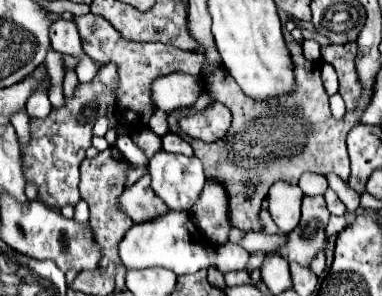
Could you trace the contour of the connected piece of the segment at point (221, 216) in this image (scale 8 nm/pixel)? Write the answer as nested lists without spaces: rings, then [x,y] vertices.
[[[206,181],[204,191],[198,203],[192,207],[194,211],[194,225],[212,241],[212,243],[226,243],[228,241],[228,207],[226,207],[226,191],[216,181]]]

